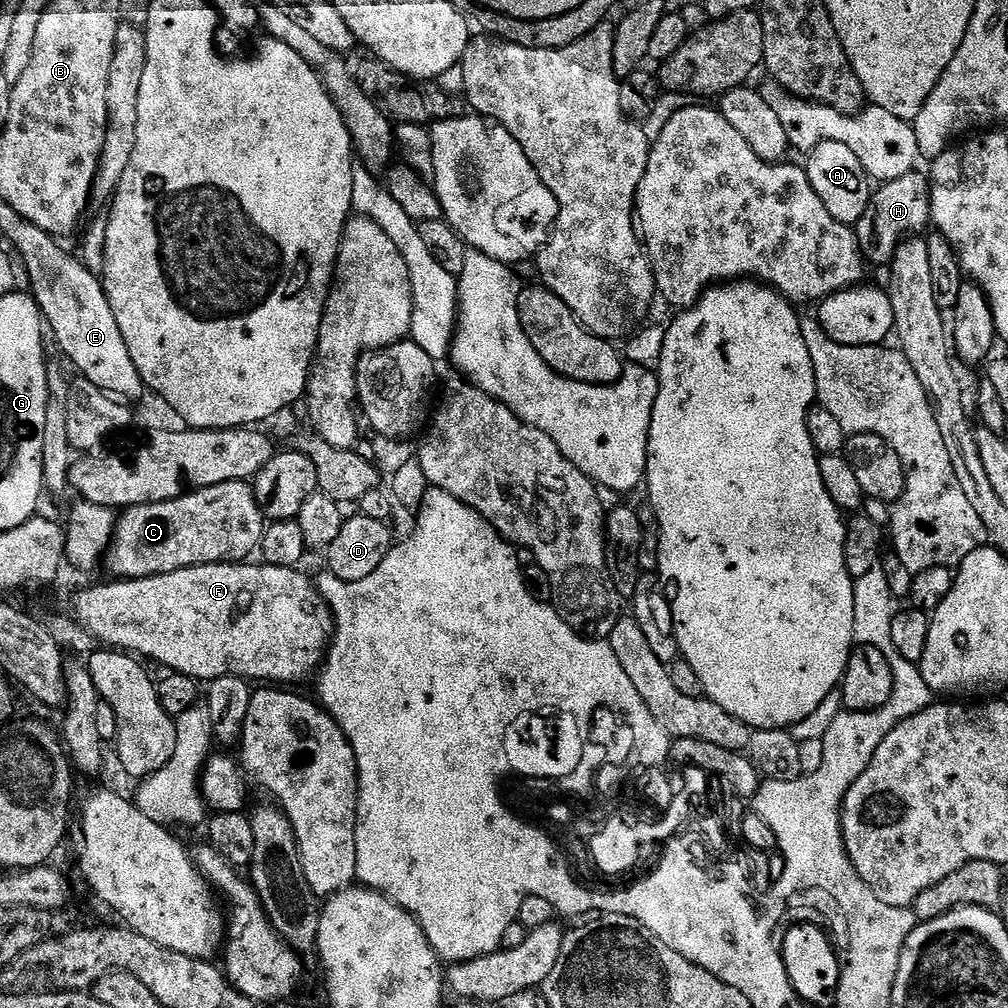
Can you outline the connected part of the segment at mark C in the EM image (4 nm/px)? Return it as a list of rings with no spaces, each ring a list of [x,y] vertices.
[[[210,486],[182,494],[177,500],[161,504],[143,504],[129,508],[117,519],[116,530],[107,546],[106,564],[116,578],[144,580],[167,572],[177,572],[195,564],[223,564],[244,562],[257,551],[266,521],[256,504],[256,493],[248,486]]]

